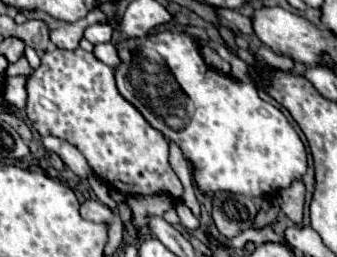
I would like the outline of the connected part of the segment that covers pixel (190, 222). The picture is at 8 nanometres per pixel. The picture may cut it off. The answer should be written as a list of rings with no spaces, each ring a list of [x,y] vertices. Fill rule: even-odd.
[[[178,201],[178,203],[174,205],[174,209],[176,209],[178,217],[180,217],[180,223],[182,223],[186,229],[190,229],[190,231],[198,229],[198,221],[196,221],[196,217],[192,215],[192,211],[184,205],[184,201]]]

